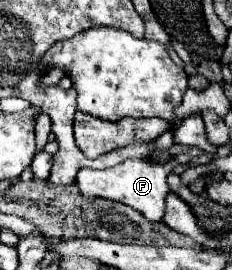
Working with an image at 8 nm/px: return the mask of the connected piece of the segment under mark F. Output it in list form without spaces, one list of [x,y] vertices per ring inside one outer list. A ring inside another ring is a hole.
[[[192,146],[188,152],[182,152],[182,154],[174,156],[166,164],[152,164],[152,162],[146,162],[146,160],[140,160],[140,158],[132,158],[132,160],[126,160],[126,162],[114,166],[114,168],[108,168],[108,170],[88,170],[88,168],[84,168],[76,176],[76,184],[78,184],[80,192],[84,196],[88,196],[88,198],[118,200],[118,202],[124,202],[126,206],[138,210],[146,220],[162,222],[164,220],[164,212],[166,212],[164,200],[166,200],[166,196],[170,192],[170,188],[166,184],[168,174],[178,164],[186,164],[192,158],[198,158],[202,154],[206,154],[206,150],[202,150],[198,146]]]

